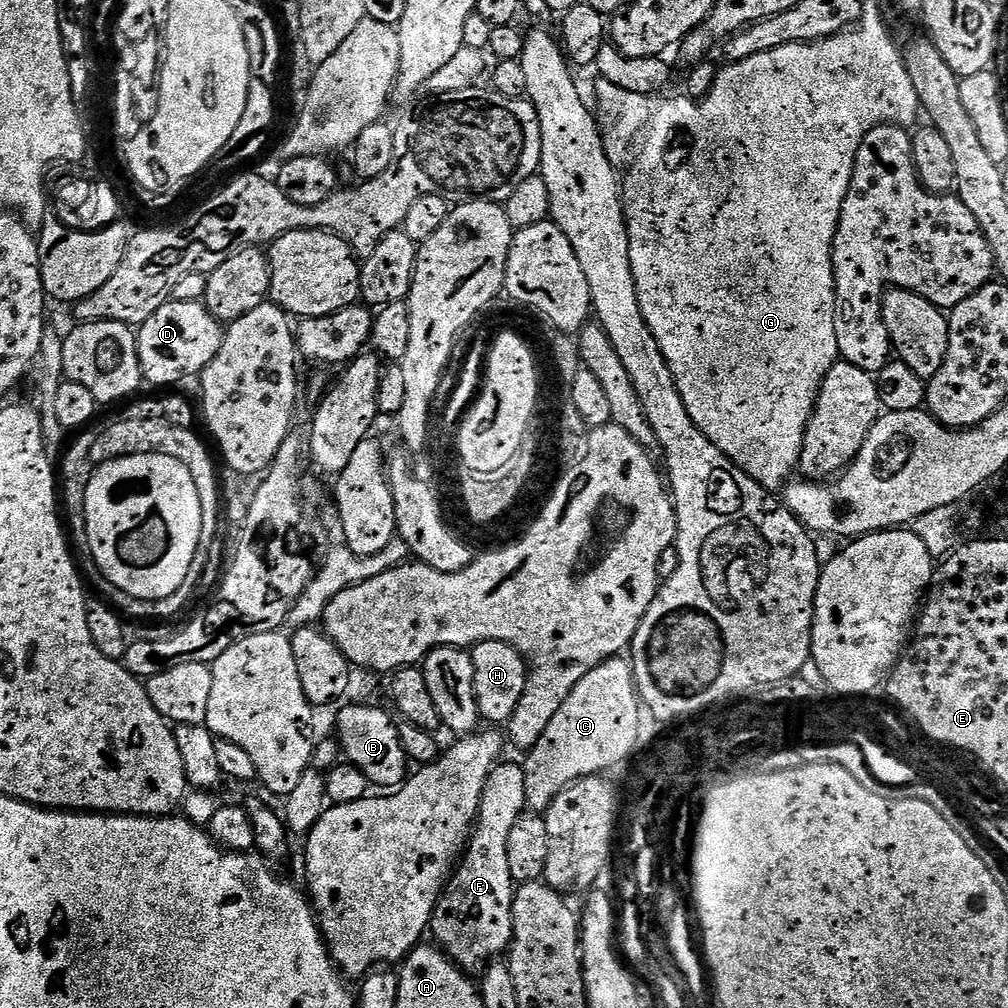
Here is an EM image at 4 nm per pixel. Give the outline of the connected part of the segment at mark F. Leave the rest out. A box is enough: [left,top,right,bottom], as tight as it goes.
[430,762,528,969]

